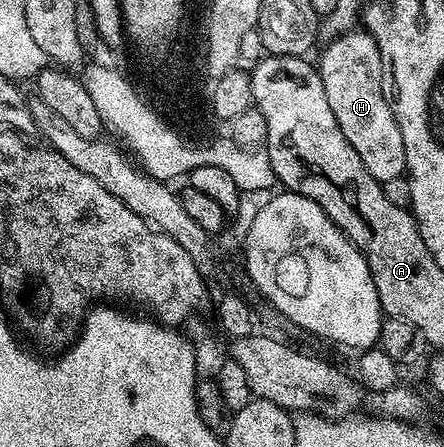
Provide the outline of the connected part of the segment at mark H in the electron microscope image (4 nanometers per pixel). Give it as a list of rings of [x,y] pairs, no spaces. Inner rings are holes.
[[[358,28],[348,34],[342,34],[333,39],[330,46],[322,54],[320,73],[324,92],[328,96],[328,105],[331,106],[348,144],[356,148],[360,160],[364,160],[364,168],[377,182],[387,182],[403,177],[406,173],[406,157],[404,156],[404,136],[400,136],[400,124],[396,124],[396,116],[390,107],[387,87],[384,85],[382,73],[382,57],[378,51],[376,40],[365,29]]]

